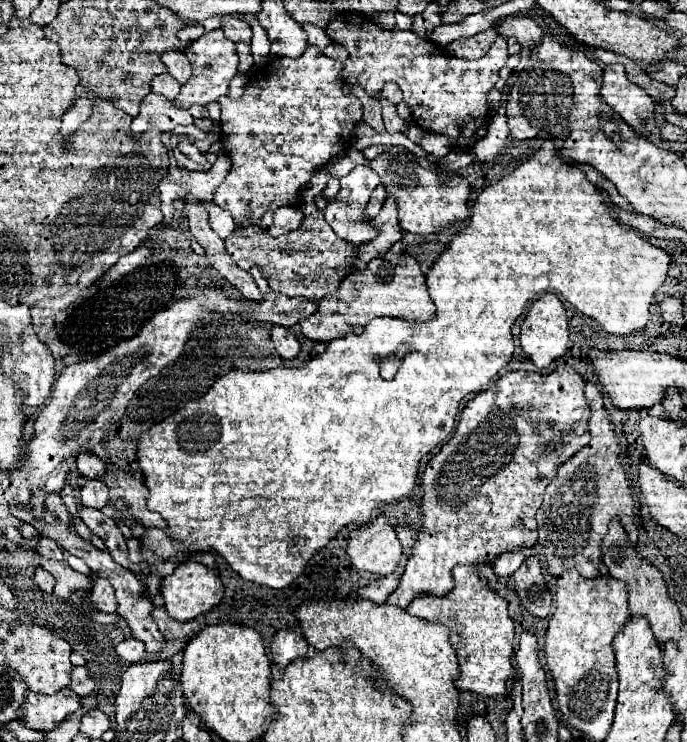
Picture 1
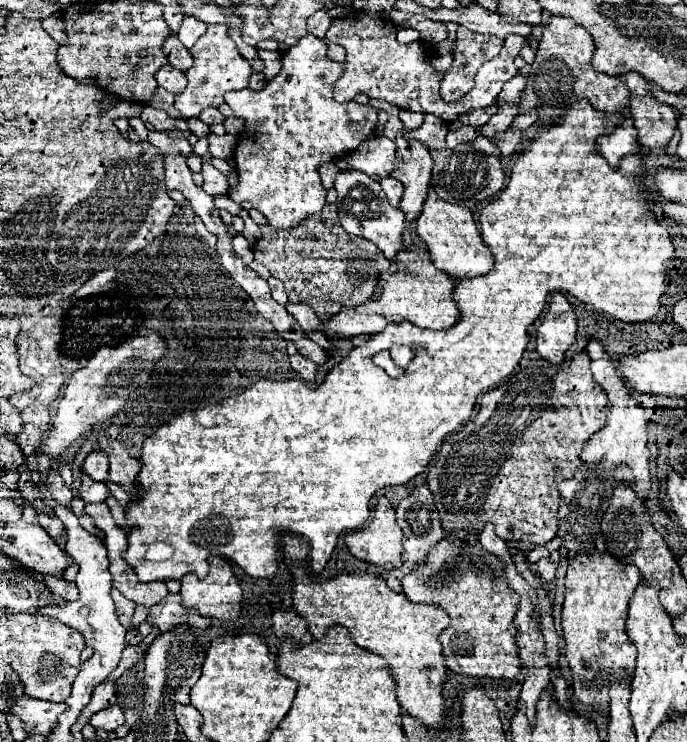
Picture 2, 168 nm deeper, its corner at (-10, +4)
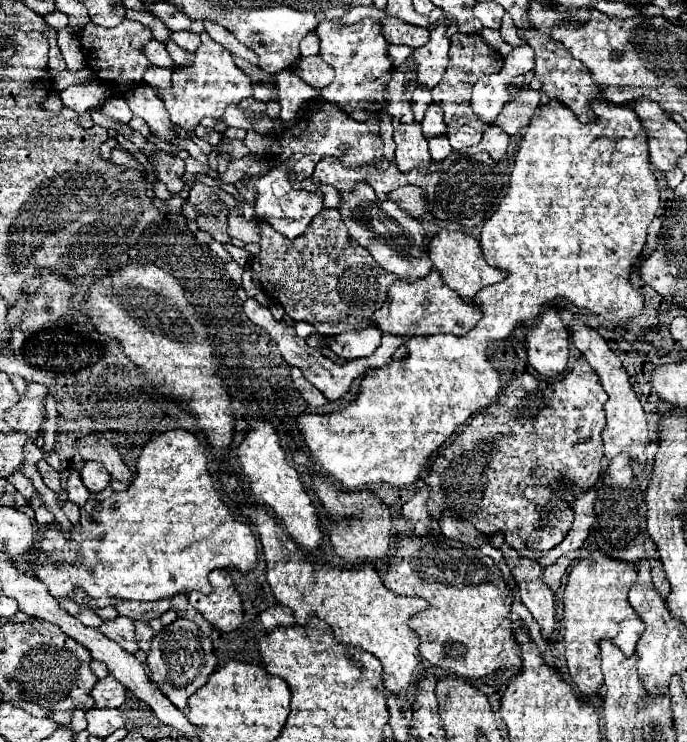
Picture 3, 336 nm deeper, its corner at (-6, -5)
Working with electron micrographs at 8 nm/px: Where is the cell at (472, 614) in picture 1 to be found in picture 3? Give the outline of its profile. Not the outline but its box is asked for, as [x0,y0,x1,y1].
[387,527,521,679]

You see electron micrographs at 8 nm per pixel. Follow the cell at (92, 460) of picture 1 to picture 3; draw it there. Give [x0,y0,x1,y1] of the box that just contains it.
[81,461,111,493]

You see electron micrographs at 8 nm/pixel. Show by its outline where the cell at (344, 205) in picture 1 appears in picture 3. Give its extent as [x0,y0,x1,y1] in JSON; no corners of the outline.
[339,181,433,283]

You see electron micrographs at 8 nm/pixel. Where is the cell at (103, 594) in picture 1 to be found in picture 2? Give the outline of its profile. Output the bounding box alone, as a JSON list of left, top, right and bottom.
[111,590,135,632]

